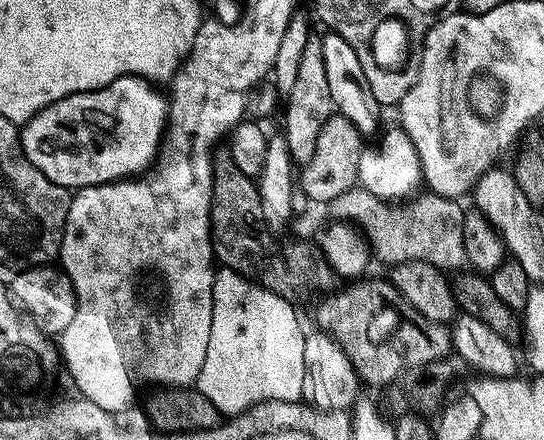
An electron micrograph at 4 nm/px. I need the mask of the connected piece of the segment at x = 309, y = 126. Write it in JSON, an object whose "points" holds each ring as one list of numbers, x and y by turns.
{"points":[[316,34,302,48,302,53,296,56,296,83,293,84,290,95,285,97,286,128,284,135,287,140,288,150,295,165,301,166,312,158,316,151,316,138,320,138,320,130,324,122,335,111,332,102,332,93,328,90,328,77,324,67,324,50,322,49,322,36]]}

